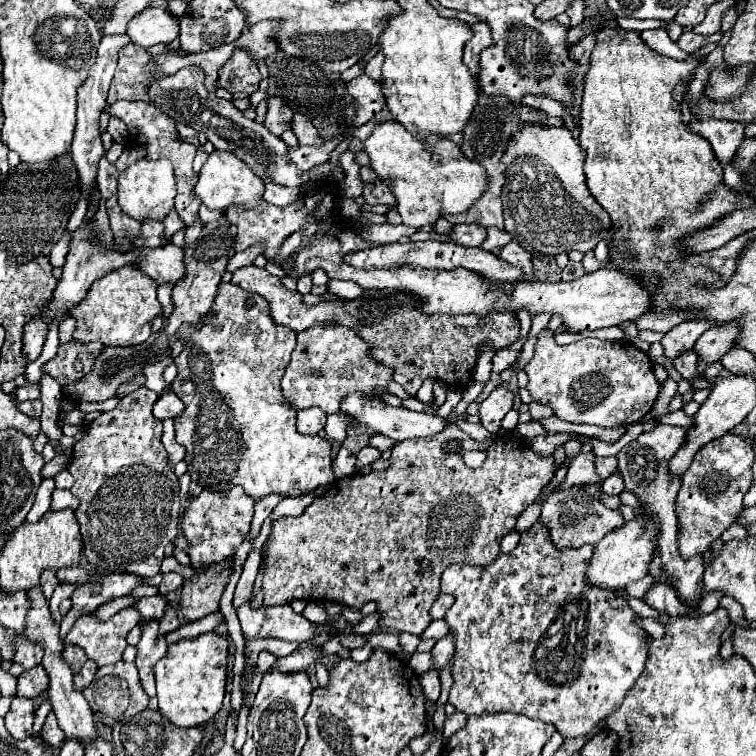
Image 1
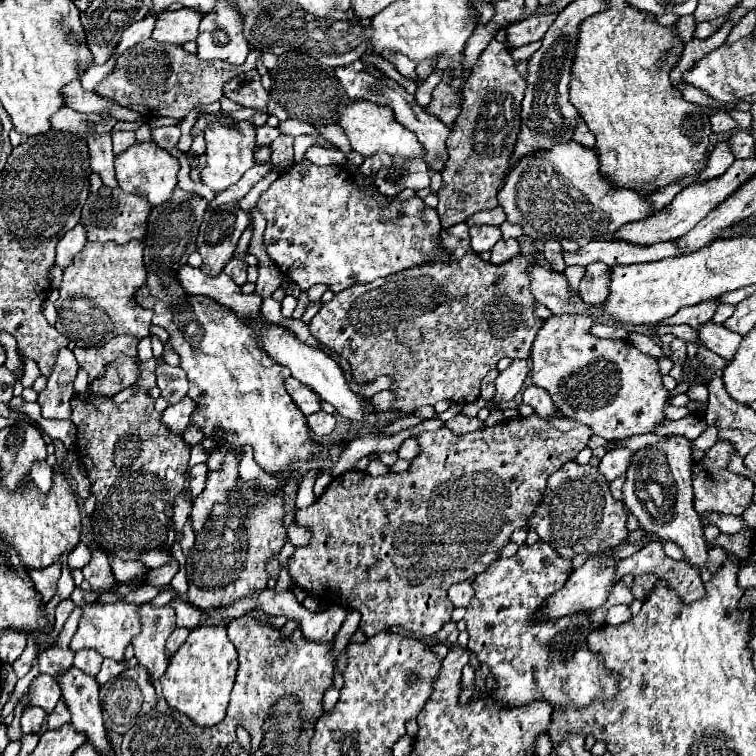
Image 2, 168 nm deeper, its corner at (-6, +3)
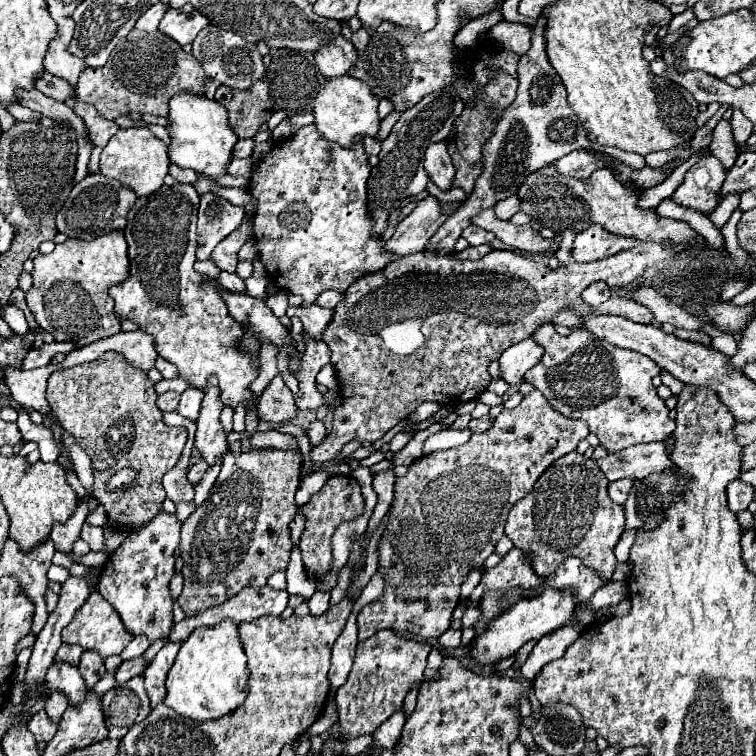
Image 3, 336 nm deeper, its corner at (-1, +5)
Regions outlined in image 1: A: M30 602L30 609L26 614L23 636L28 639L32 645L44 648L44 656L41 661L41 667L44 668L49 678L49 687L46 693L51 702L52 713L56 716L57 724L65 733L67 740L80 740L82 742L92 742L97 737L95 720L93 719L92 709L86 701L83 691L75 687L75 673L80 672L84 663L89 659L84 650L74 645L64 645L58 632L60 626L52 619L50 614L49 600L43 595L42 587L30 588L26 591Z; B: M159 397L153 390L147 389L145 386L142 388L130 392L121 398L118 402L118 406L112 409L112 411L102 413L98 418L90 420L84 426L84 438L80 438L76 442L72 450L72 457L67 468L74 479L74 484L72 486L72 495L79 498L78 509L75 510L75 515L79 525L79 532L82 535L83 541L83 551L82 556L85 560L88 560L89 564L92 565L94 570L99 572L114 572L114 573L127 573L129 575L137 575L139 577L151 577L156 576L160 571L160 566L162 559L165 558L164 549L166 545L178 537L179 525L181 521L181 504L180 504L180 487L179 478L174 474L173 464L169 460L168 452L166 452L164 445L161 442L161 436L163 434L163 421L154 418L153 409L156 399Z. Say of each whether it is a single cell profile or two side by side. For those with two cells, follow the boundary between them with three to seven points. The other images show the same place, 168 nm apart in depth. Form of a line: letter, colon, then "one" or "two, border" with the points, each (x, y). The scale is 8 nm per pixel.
A: two, border (65, 645), (62, 650), (62, 657), (75, 672)
B: one

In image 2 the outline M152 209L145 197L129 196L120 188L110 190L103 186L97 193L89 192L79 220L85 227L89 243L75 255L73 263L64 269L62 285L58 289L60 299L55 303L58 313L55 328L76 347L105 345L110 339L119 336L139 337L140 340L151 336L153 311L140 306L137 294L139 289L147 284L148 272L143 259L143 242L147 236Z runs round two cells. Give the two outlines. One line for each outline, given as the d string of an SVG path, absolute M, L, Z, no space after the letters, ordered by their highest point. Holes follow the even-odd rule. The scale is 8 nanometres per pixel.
M103 186L97 193L89 192L79 222L85 227L89 242L114 241L120 245L132 240L144 242L152 209L153 207L150 206L148 200L145 200L145 197L129 196L120 188L110 190Z
M114 241L89 242L77 253L73 263L64 269L60 299L55 307L58 321L55 328L76 347L101 346L119 336L151 336L153 311L143 309L137 294L147 284L148 272L143 259L143 242L129 241L120 245Z

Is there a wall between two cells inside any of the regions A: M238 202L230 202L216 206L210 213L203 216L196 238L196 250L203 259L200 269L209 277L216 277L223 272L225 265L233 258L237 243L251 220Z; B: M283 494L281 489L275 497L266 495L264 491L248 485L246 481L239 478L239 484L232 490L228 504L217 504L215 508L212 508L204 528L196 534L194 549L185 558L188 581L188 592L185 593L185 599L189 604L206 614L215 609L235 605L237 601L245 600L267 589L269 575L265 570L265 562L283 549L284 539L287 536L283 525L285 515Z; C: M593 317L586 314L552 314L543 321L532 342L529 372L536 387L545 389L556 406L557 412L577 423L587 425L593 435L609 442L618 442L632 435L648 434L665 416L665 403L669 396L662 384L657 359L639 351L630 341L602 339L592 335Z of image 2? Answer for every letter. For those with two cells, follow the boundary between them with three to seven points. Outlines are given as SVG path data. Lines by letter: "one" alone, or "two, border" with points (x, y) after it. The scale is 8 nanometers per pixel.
A: one
B: one
C: one

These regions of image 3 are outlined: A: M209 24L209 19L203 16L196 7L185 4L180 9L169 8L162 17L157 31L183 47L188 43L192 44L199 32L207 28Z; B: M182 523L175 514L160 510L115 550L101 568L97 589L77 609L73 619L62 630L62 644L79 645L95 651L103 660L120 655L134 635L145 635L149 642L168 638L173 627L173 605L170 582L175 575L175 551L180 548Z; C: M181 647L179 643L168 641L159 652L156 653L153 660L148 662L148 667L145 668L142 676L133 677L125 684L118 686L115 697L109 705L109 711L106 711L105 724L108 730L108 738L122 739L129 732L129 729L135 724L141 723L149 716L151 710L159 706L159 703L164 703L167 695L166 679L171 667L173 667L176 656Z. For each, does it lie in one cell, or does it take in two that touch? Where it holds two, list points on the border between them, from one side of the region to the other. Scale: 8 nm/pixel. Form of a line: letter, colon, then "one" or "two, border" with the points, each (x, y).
A: one
B: two, border (96, 589), (111, 605), (118, 614), (122, 625), (133, 636)
C: two, border (142, 675), (144, 690), (149, 706), (152, 709)

